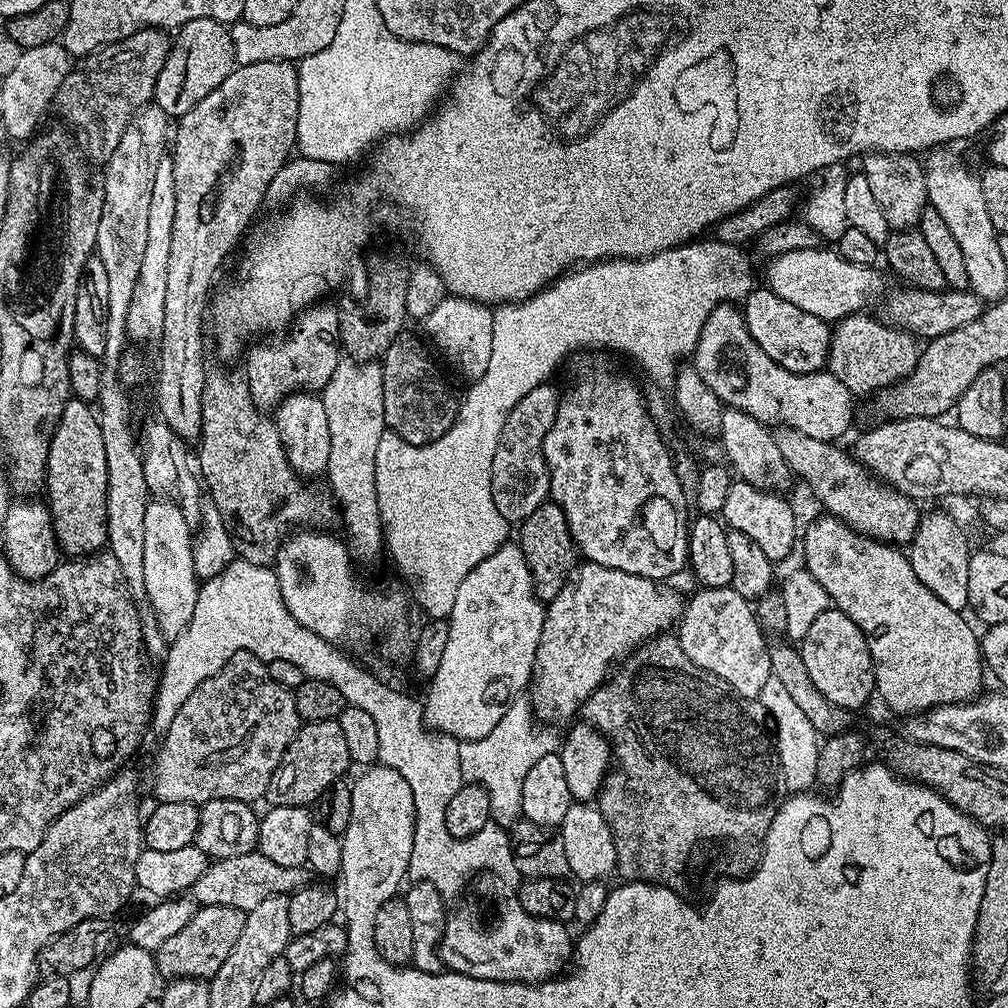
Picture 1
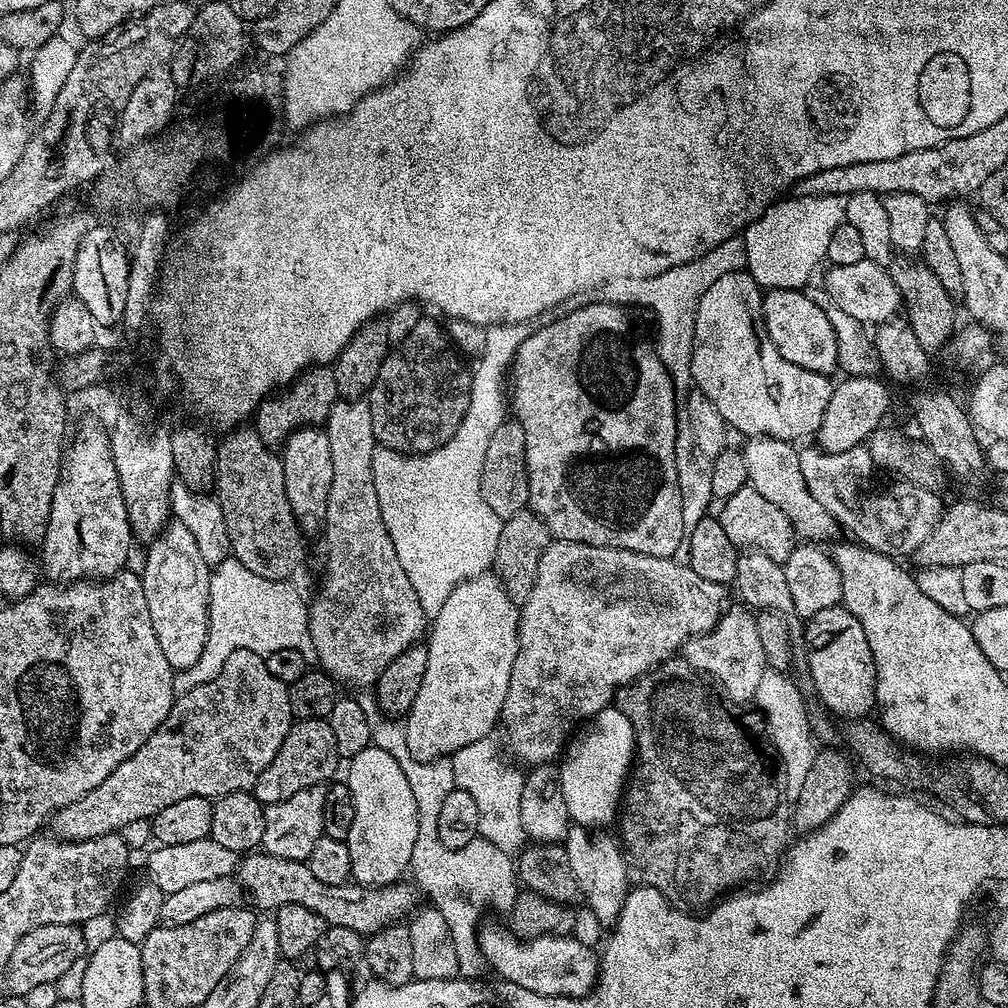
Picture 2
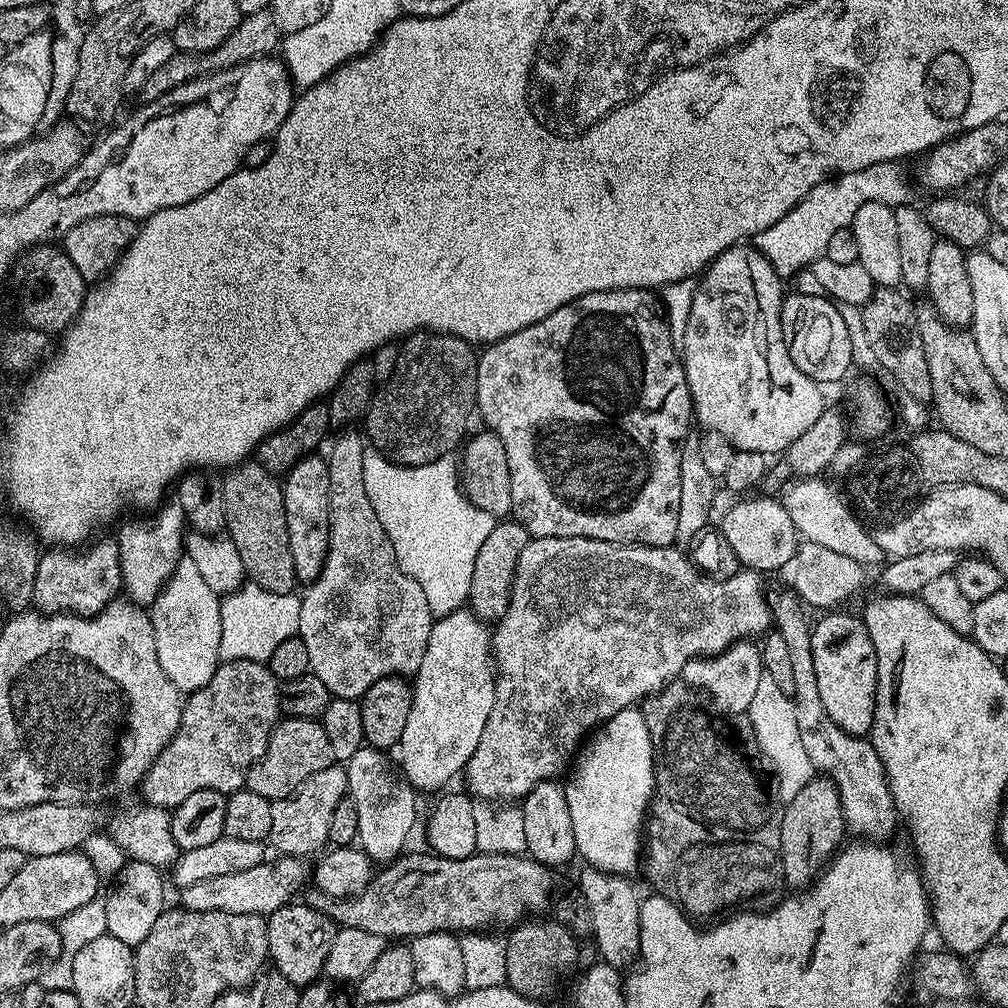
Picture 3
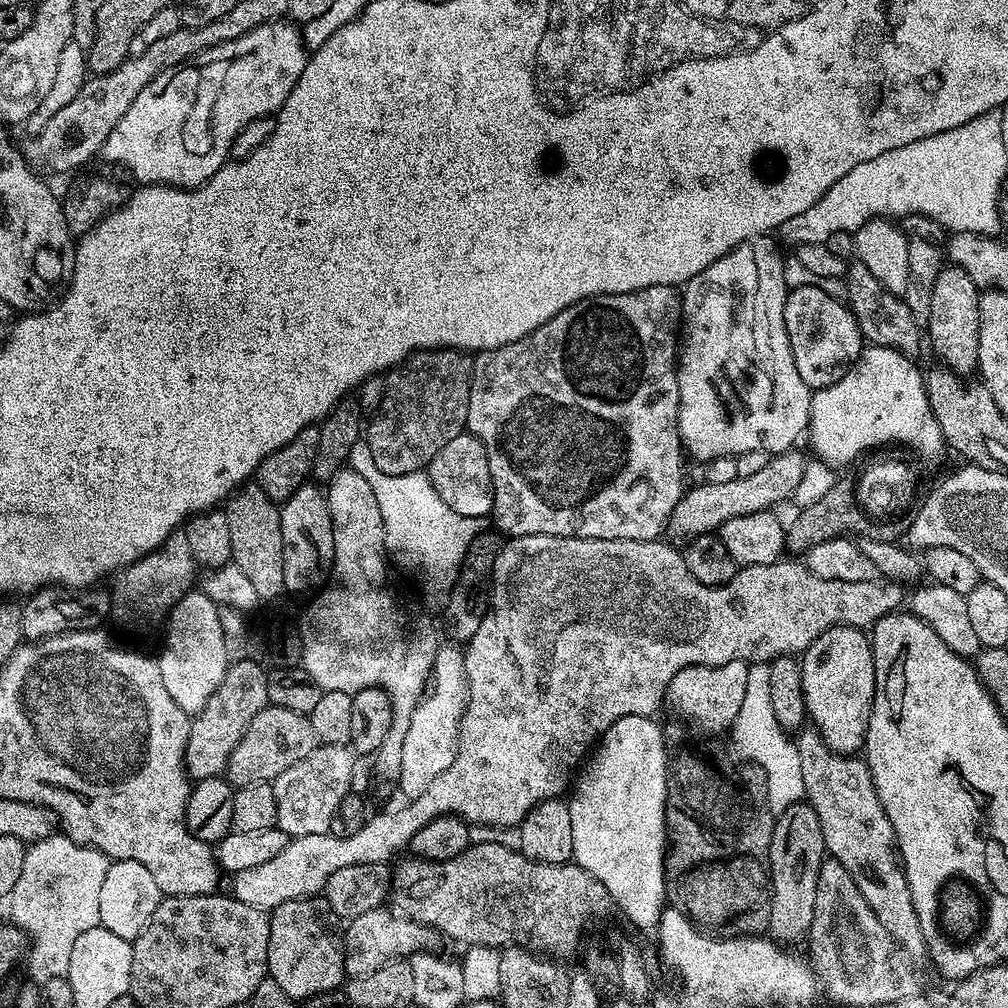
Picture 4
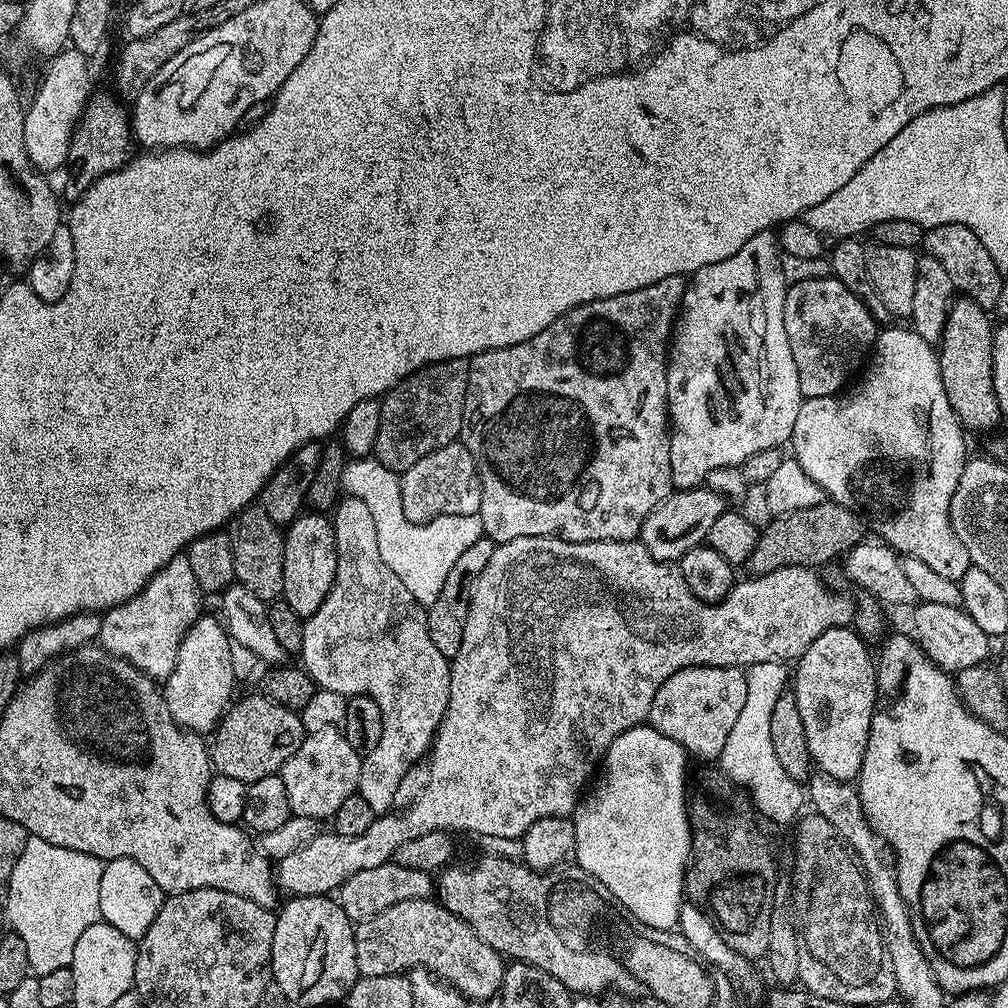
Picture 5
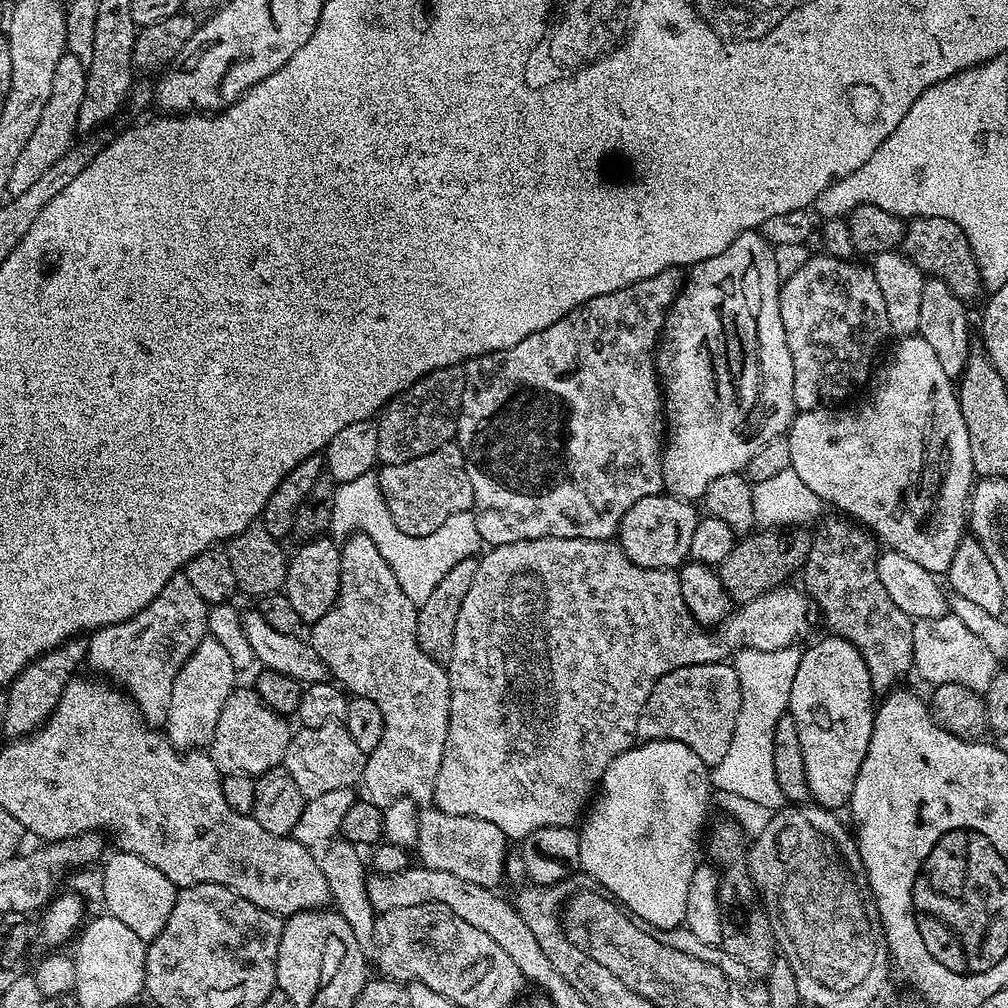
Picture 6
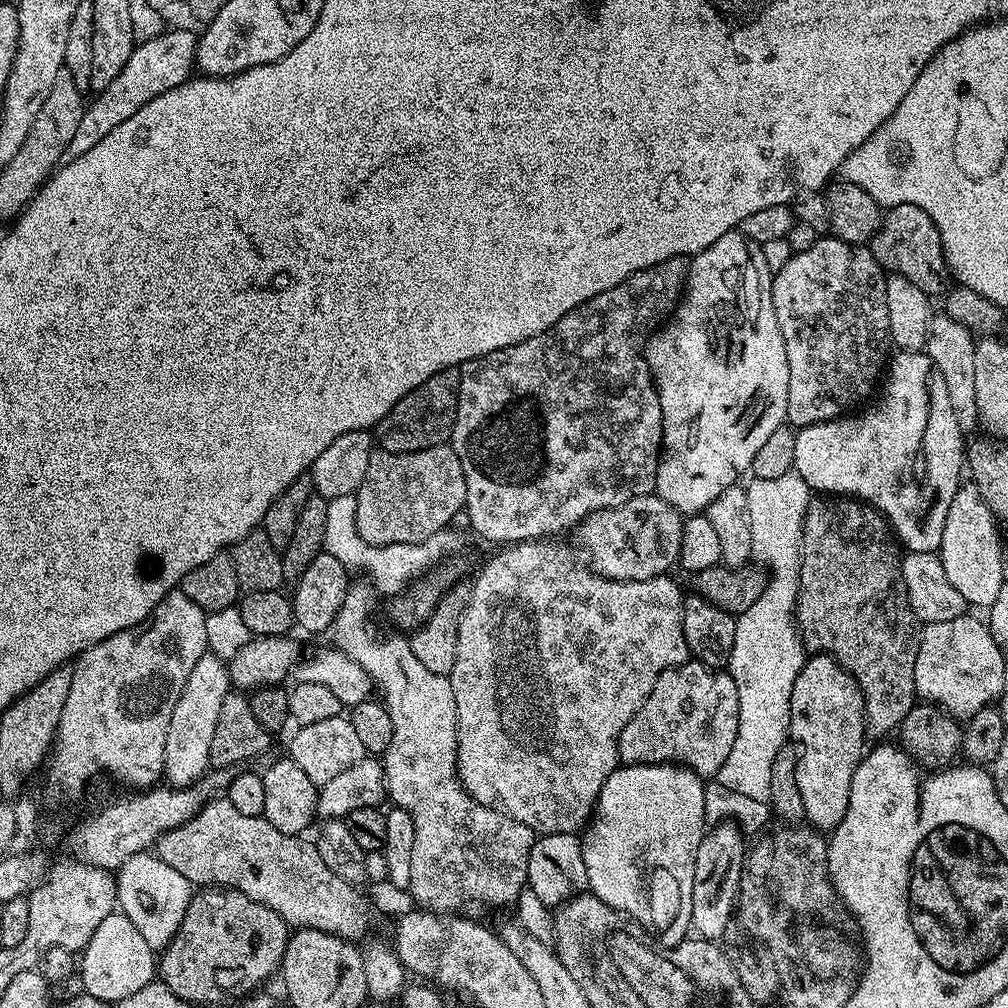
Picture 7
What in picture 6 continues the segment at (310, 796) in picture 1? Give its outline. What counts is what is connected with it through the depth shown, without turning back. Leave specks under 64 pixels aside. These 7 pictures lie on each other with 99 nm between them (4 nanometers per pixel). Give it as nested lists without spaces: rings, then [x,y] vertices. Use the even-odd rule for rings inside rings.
[[[237,686],[230,698],[222,705],[222,715],[218,717],[218,726],[214,726],[214,738],[210,745],[210,755],[221,777],[230,774],[260,776],[272,768],[283,765],[284,755],[294,735],[289,721],[280,716],[270,706],[258,698],[255,687]]]

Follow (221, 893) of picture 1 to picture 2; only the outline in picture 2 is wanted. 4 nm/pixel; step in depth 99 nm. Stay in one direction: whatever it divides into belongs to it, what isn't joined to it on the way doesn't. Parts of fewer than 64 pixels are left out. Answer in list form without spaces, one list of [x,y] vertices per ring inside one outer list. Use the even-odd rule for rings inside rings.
[[[263,850],[245,855],[239,861],[238,879],[247,899],[248,896],[252,899],[250,904],[253,909],[275,910],[291,904],[306,906],[306,910],[318,914],[318,918],[322,918],[325,925],[345,927],[360,933],[364,938],[382,931],[386,926],[403,921],[417,907],[416,900],[412,897],[414,888],[411,883],[408,885],[397,882],[378,888],[355,882],[321,882],[319,878],[314,878],[314,874],[310,874],[310,866],[305,861],[269,856]]]

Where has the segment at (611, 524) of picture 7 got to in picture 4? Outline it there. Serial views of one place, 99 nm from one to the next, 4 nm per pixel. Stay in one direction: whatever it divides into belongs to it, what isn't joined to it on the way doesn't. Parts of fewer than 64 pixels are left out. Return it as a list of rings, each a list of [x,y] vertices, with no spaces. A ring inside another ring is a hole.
[[[789,450],[773,455],[766,462],[766,466],[758,470],[758,474],[737,478],[734,482],[700,482],[697,488],[689,487],[670,514],[667,535],[672,535],[673,537],[669,537],[673,541],[687,542],[696,536],[715,533],[726,522],[730,522],[730,518],[738,518],[742,514],[767,512],[775,509],[775,504],[780,504],[783,500],[791,501],[796,495],[798,482],[806,465],[806,456],[796,451]]]

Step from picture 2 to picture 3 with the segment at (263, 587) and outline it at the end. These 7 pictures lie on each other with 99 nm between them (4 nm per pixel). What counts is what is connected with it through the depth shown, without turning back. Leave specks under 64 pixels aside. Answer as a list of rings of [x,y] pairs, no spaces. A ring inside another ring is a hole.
[[[248,582],[221,599],[222,639],[220,657],[225,660],[248,660],[267,663],[275,647],[299,633],[301,620],[300,596],[295,593],[274,594]]]

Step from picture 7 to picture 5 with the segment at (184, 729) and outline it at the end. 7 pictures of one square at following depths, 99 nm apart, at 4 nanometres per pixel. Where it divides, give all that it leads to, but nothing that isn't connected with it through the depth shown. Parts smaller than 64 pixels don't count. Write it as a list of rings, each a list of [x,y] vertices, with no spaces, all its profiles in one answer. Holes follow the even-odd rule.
[[[201,614],[189,626],[180,643],[174,670],[162,684],[166,706],[174,722],[178,722],[182,728],[189,732],[208,734],[223,719],[233,699],[232,687],[238,684],[232,665],[232,650],[234,651],[234,644],[229,639],[224,624],[217,617],[215,620],[208,614]]]

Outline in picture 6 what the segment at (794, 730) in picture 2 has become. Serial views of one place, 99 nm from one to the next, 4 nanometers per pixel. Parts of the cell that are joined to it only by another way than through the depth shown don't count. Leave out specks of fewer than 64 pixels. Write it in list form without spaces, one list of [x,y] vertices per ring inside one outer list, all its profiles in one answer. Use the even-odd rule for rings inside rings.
[[[796,646],[778,650],[754,650],[741,648],[734,656],[734,667],[740,683],[740,709],[734,726],[734,738],[730,738],[730,750],[711,769],[713,789],[717,793],[737,796],[748,804],[757,804],[767,810],[779,810],[786,801],[778,790],[778,778],[774,778],[774,726],[778,718],[786,715],[790,702],[790,686],[794,686],[794,674],[798,671],[801,649]]]

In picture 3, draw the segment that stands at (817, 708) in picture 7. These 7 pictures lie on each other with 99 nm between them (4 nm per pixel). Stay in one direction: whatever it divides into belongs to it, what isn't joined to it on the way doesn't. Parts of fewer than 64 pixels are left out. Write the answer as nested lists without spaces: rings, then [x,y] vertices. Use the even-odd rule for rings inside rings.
[[[832,610],[812,628],[812,649],[814,650],[814,670],[818,677],[818,690],[822,703],[826,705],[826,714],[855,736],[867,737],[872,730],[874,710],[876,709],[876,651],[874,642],[870,642],[868,627],[859,615],[847,616],[842,610]]]

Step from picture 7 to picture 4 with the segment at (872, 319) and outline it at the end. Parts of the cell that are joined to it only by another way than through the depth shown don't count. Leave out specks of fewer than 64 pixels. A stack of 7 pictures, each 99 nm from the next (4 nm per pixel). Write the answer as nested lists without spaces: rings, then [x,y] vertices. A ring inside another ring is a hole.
[[[814,285],[789,291],[784,303],[784,325],[794,354],[794,366],[798,366],[802,382],[810,389],[829,388],[838,382],[861,354],[859,324],[848,304]]]

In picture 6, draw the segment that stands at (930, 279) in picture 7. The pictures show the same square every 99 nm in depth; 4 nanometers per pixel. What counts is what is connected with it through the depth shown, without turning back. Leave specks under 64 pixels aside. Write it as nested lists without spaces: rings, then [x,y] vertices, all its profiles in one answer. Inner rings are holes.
[[[933,216],[913,217],[907,223],[906,237],[900,248],[920,272],[935,280],[946,282],[955,297],[965,304],[970,304],[980,292],[983,293],[980,267],[973,258],[973,252],[970,250],[965,234],[956,222]]]

